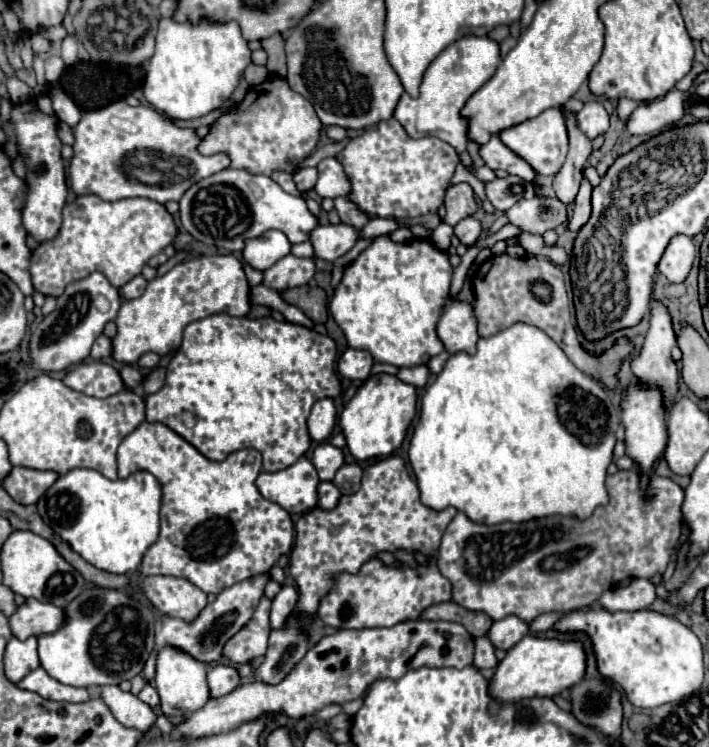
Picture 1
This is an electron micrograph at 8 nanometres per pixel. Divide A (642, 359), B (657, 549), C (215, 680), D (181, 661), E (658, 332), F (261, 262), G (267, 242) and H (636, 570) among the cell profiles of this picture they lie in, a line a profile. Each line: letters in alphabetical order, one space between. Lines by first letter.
A E
B H
C
D
F G

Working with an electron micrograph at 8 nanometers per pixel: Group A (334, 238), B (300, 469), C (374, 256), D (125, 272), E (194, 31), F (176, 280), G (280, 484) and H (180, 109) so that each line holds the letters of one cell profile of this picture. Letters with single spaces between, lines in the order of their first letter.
A
B G
C
D
E H
F

